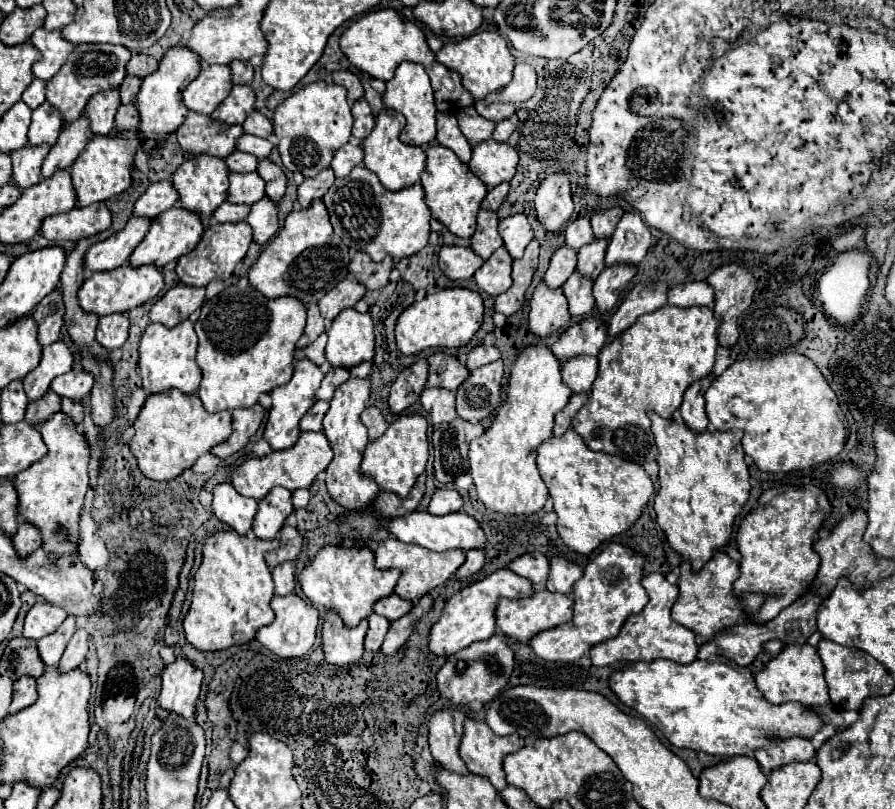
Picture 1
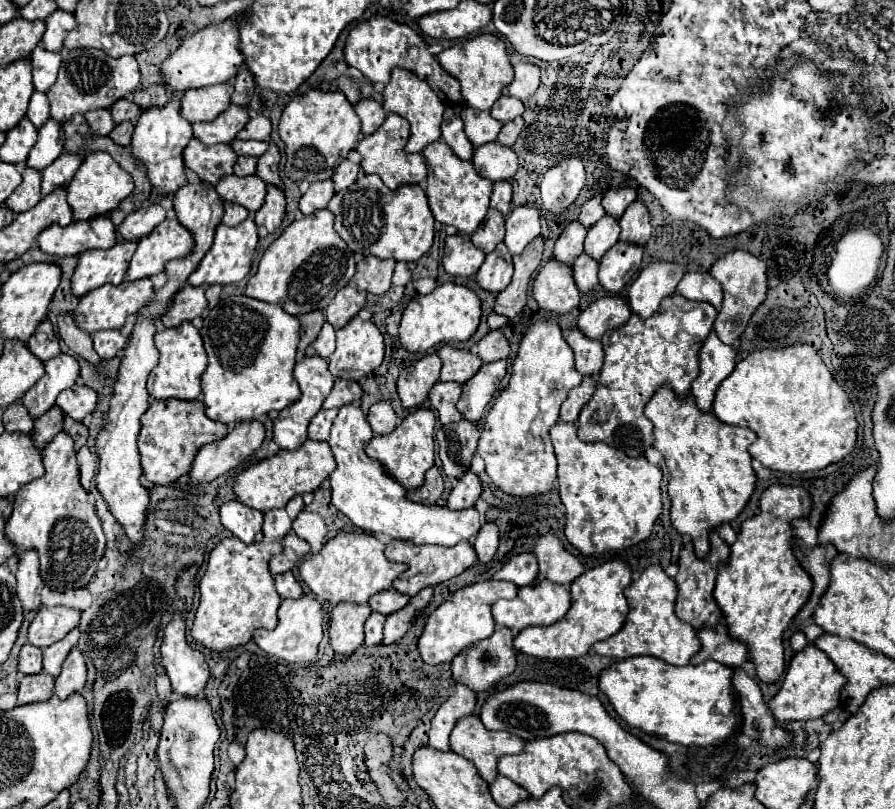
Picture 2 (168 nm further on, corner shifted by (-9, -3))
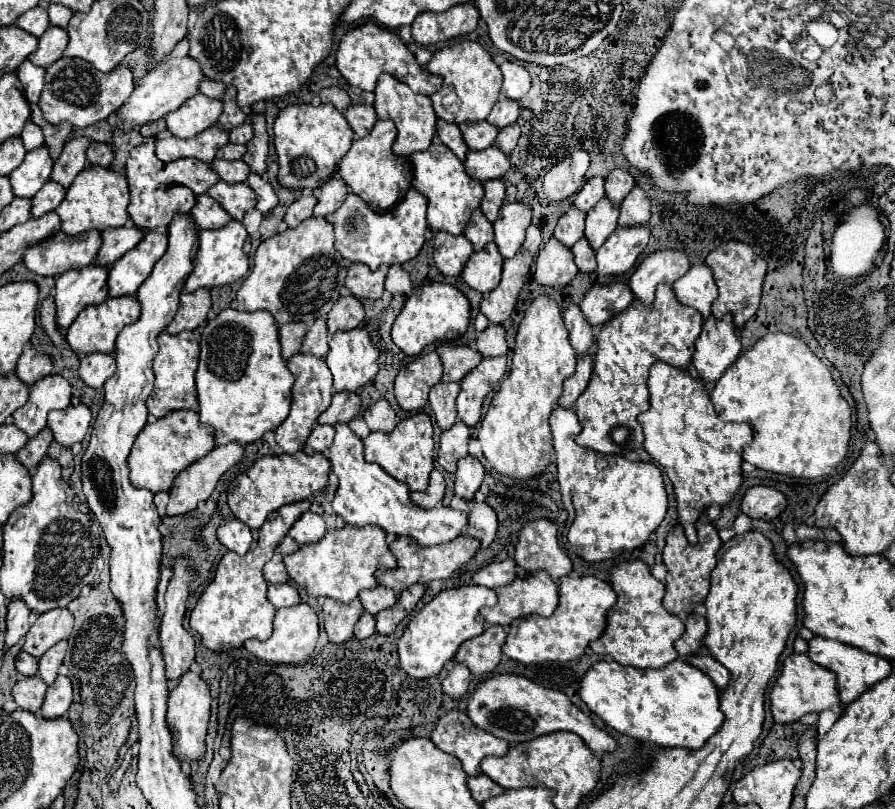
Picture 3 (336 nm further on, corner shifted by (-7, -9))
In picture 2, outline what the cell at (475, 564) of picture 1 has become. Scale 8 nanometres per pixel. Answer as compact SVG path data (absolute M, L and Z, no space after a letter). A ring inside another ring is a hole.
M493 521L483 523L481 531L473 539L473 545L475 545L475 551L477 551L481 563L491 561L495 551L497 551L497 545L499 545L499 529L497 529L497 525Z

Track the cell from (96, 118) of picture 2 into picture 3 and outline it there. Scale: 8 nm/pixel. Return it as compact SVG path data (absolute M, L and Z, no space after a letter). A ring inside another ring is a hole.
M73 137L67 141L61 157L55 161L51 179L59 181L61 185L69 187L73 183L73 179L77 177L77 173L81 173L87 167L87 147L93 141L89 137Z

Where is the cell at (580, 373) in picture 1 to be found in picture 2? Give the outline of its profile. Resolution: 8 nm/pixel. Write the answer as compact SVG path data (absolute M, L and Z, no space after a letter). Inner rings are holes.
M575 325L569 329L567 343L571 345L575 353L575 365L581 375L593 375L597 377L603 367L603 347L597 339L589 339L587 335L581 335L581 329Z

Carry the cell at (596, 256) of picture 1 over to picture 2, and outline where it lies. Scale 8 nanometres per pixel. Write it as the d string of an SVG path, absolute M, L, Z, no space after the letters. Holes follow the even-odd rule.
M603 215L593 227L589 227L585 239L585 253L593 259L601 259L607 249L611 249L619 239L619 223L611 215Z

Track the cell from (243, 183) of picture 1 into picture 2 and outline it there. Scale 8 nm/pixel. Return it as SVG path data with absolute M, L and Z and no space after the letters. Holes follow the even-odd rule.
M229 175L229 177L223 177L215 185L215 189L217 189L221 199L245 207L251 215L263 205L265 193L267 193L265 181L259 179L257 175L249 175L249 177Z

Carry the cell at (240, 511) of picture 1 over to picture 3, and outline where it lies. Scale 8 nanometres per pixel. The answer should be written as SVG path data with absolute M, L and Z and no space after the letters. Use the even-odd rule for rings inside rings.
M239 519L225 521L217 529L217 537L229 551L235 551L239 555L245 555L249 551L249 547L251 547L251 541L253 541L251 529Z

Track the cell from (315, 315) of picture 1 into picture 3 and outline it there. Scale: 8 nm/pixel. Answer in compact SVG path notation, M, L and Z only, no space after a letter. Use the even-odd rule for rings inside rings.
M291 323L291 325L281 325L279 327L279 339L281 339L281 347L283 347L283 359L289 361L295 353L299 353L301 343L307 335L307 325L303 323Z

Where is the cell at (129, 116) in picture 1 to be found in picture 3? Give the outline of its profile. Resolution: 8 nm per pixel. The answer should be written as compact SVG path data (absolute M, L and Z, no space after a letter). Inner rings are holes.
M93 143L87 151L87 157L89 157L91 165L109 167L115 159L115 147L111 143Z

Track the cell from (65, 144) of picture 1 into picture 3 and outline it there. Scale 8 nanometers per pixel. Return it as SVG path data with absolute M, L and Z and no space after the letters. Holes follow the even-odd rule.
M49 179L47 185L43 185L43 189L39 189L39 193L35 193L35 197L31 199L33 201L31 215L33 217L41 217L47 211L57 209L59 203L65 199L65 193L67 193L67 189L63 185L59 185L57 181Z

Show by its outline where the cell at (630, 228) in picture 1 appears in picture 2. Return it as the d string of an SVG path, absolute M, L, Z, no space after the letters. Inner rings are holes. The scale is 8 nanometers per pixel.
M635 199L623 213L623 217L619 219L621 225L621 241L629 241L629 243L639 243L645 245L651 237L651 223L649 223L649 209Z

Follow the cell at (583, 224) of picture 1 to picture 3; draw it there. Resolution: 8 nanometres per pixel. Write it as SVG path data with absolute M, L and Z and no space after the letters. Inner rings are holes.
M593 177L589 179L583 189L575 195L575 207L583 213L589 213L603 197L605 197L605 189L603 189L603 177Z

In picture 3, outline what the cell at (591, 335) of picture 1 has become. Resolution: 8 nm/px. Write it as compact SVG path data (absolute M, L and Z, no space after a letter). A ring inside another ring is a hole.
M623 283L595 285L581 301L581 311L591 327L601 327L615 313L625 311L633 303L633 299L633 293Z

